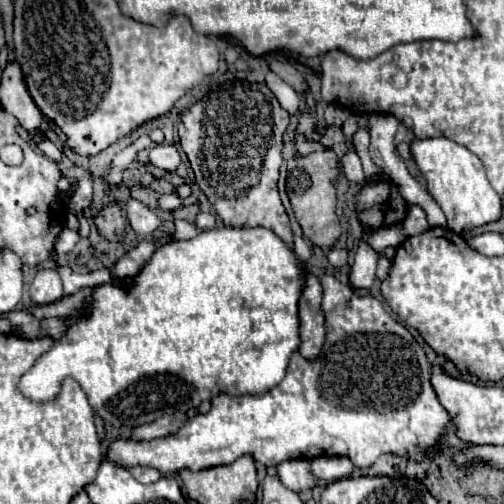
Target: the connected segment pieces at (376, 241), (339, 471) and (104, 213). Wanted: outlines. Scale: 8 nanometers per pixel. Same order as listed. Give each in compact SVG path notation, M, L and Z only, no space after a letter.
M402 223L398 225L390 225L390 227L382 227L378 233L374 233L370 237L370 245L376 251L384 251L386 247L396 247L406 239L406 235L402 233Z
M316 457L310 459L310 467L318 479L328 483L346 479L354 473L354 465L348 457Z
M114 201L110 205L104 205L100 215L96 217L96 227L100 233L104 233L108 239L122 239L124 227L126 227L126 215L122 211L122 201Z

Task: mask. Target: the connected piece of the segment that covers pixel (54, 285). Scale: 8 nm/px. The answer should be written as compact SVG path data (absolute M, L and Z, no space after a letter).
M42 269L30 283L30 297L34 303L52 303L62 297L62 279L56 269Z

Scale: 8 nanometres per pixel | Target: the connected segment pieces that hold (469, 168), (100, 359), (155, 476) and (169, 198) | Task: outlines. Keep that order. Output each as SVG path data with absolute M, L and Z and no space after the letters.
M430 137L430 139L412 139L410 141L412 159L416 161L424 181L426 191L436 199L436 203L442 207L448 227L456 233L462 233L464 229L472 229L484 223L492 223L500 219L502 201L492 189L492 185L486 179L482 161L468 151L466 147L458 145L452 139L446 137Z
M220 227L220 229L210 229L200 233L194 239L188 241L172 241L168 245L162 245L154 251L150 261L132 277L128 289L122 287L120 281L110 281L96 285L92 289L92 299L90 299L90 313L74 319L70 325L66 325L66 333L60 339L54 339L54 345L50 351L46 351L30 371L26 371L20 381L18 381L18 391L30 399L30 401L52 401L58 397L62 389L62 381L66 377L72 377L74 381L80 383L84 389L92 409L96 415L100 415L106 423L110 423L116 429L122 429L122 417L124 417L124 429L134 429L138 425L146 425L156 421L160 415L174 413L178 409L178 399L202 399L206 397L206 383L210 383L210 399L218 395L220 391L226 391L230 395L244 395L244 393L266 393L274 385L278 385L286 373L288 359L292 351L298 349L300 337L298 337L298 299L302 293L302 275L300 267L294 259L294 253L290 251L288 245L284 245L270 229L246 229L246 227Z
M138 465L138 467L132 467L130 473L132 473L140 483L154 483L154 481L158 481L158 479L164 477L158 469L154 469L154 467L140 467L140 465Z
M160 195L158 197L158 209L168 211L168 209L176 209L180 205L182 205L182 199L176 195Z

